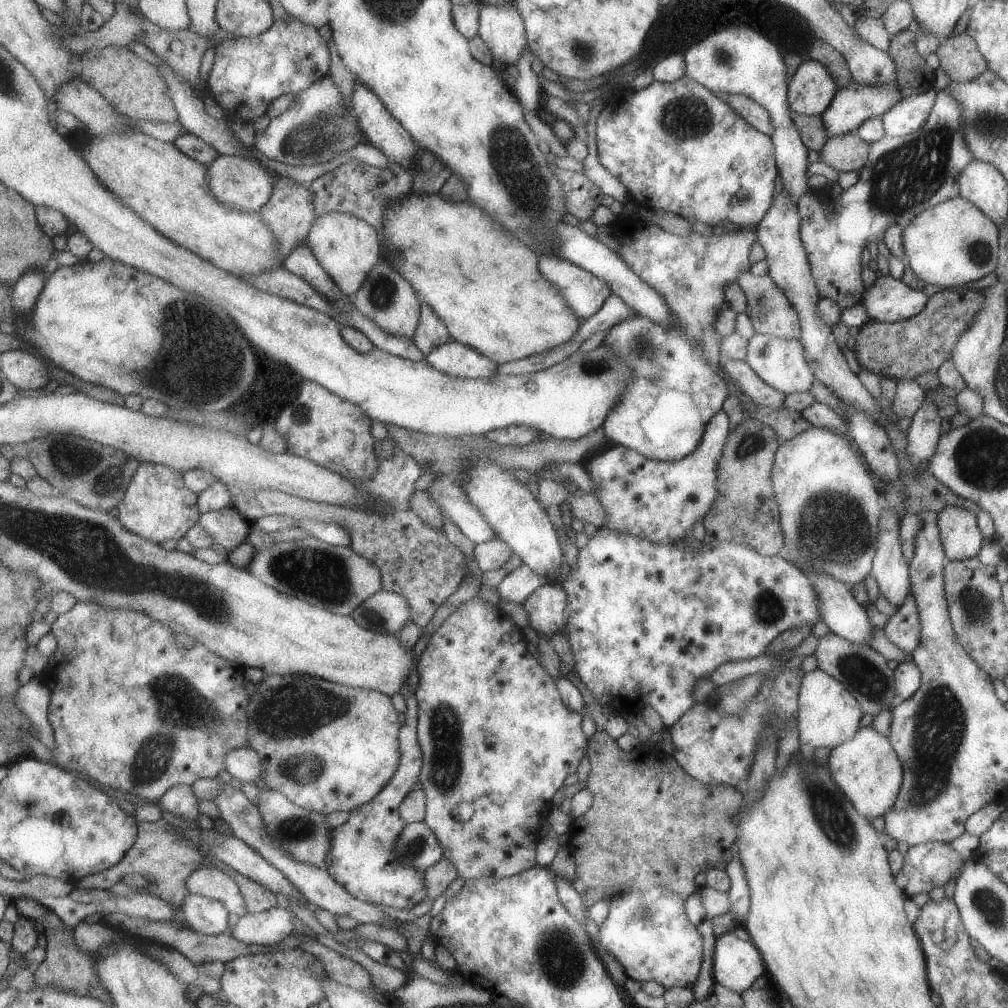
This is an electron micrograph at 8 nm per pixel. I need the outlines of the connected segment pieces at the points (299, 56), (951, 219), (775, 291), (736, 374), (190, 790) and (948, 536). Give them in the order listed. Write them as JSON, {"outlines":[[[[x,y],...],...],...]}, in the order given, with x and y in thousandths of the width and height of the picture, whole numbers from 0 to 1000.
{"outlines":[[[[286,16],[285,20],[275,20],[272,27],[253,37],[224,39],[215,49],[215,63],[210,68],[206,83],[217,104],[225,109],[228,120],[251,121],[266,113],[272,99],[282,93],[304,91],[313,80],[321,79],[329,71],[329,48],[327,42],[315,32],[316,28],[304,24],[296,17]]],[[[954,194],[934,200],[896,226],[899,262],[919,282],[956,285],[972,276],[983,278],[991,259],[991,226],[967,202]]],[[[744,269],[735,272],[731,277],[734,286],[740,291],[742,308],[750,330],[756,330],[780,337],[791,338],[795,334],[796,326],[790,307],[784,302],[782,295],[762,273],[748,274]]],[[[718,355],[716,363],[724,377],[746,399],[767,406],[778,404],[777,399],[780,392],[760,381],[739,357]]],[[[177,779],[159,794],[165,805],[194,816],[200,810],[197,788],[190,779]]],[[[938,502],[930,513],[934,537],[942,558],[968,553],[976,536],[968,512],[954,503]]]]}

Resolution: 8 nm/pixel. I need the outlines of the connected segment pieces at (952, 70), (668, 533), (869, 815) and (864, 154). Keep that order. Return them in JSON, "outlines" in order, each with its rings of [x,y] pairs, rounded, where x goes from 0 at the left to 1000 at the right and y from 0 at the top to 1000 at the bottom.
{"outlines":[[[[958,31],[934,41],[929,53],[935,69],[944,80],[957,82],[981,68],[968,41]]],[[[716,406],[701,419],[691,445],[675,456],[646,455],[629,445],[609,440],[591,448],[581,462],[591,482],[588,491],[601,509],[596,524],[649,540],[679,541],[690,518],[697,516],[713,495],[712,463],[723,429],[722,411]]],[[[864,720],[852,722],[846,733],[824,743],[820,760],[825,774],[847,802],[862,813],[876,810],[891,792],[897,768],[895,757],[882,732],[872,728]]],[[[850,131],[821,136],[813,151],[813,159],[825,165],[832,172],[853,171],[861,161],[862,142],[857,141]]]]}

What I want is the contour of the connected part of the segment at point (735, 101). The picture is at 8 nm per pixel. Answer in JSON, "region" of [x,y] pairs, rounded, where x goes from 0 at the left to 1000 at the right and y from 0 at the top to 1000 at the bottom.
{"region":[[[712,93],[719,99],[742,123],[750,129],[765,136],[767,134],[767,119],[765,113],[751,99],[738,94]]]}

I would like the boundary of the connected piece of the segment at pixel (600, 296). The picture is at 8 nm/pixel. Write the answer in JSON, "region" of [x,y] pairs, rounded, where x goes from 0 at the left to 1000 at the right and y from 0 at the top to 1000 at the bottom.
{"region":[[[538,251],[536,256],[540,274],[556,286],[578,320],[591,312],[599,304],[603,293],[607,292],[602,279],[595,278],[590,271],[558,253]]]}

